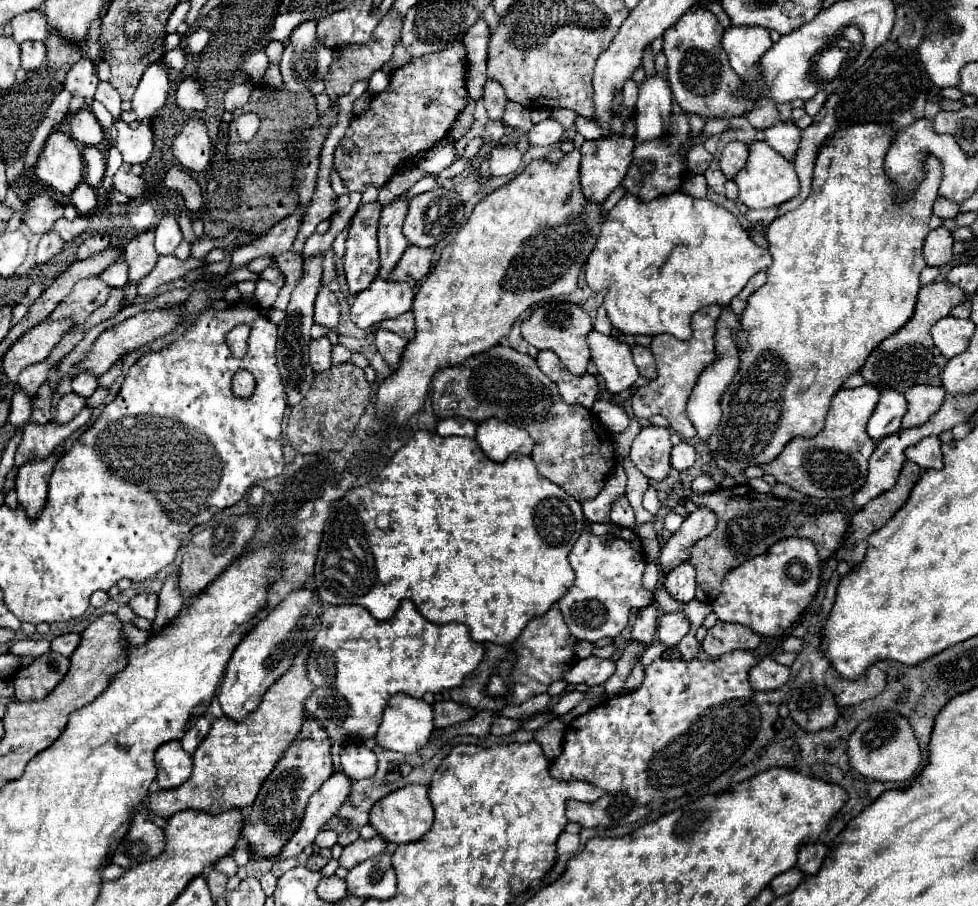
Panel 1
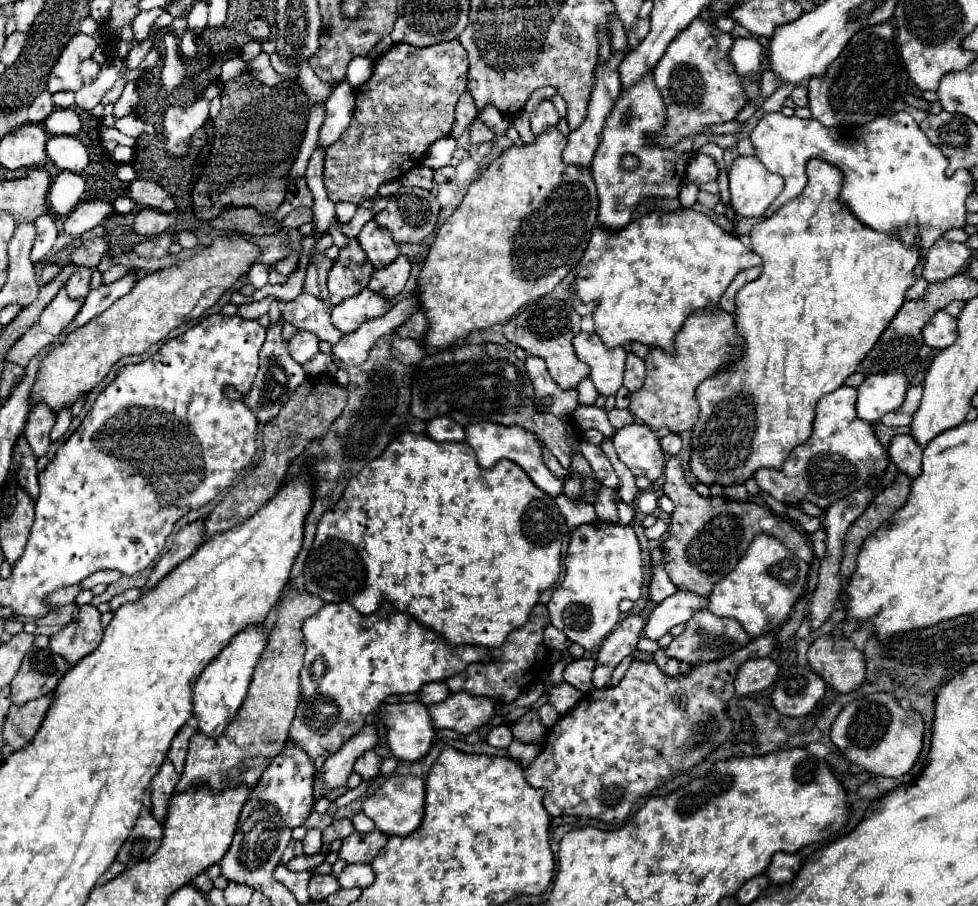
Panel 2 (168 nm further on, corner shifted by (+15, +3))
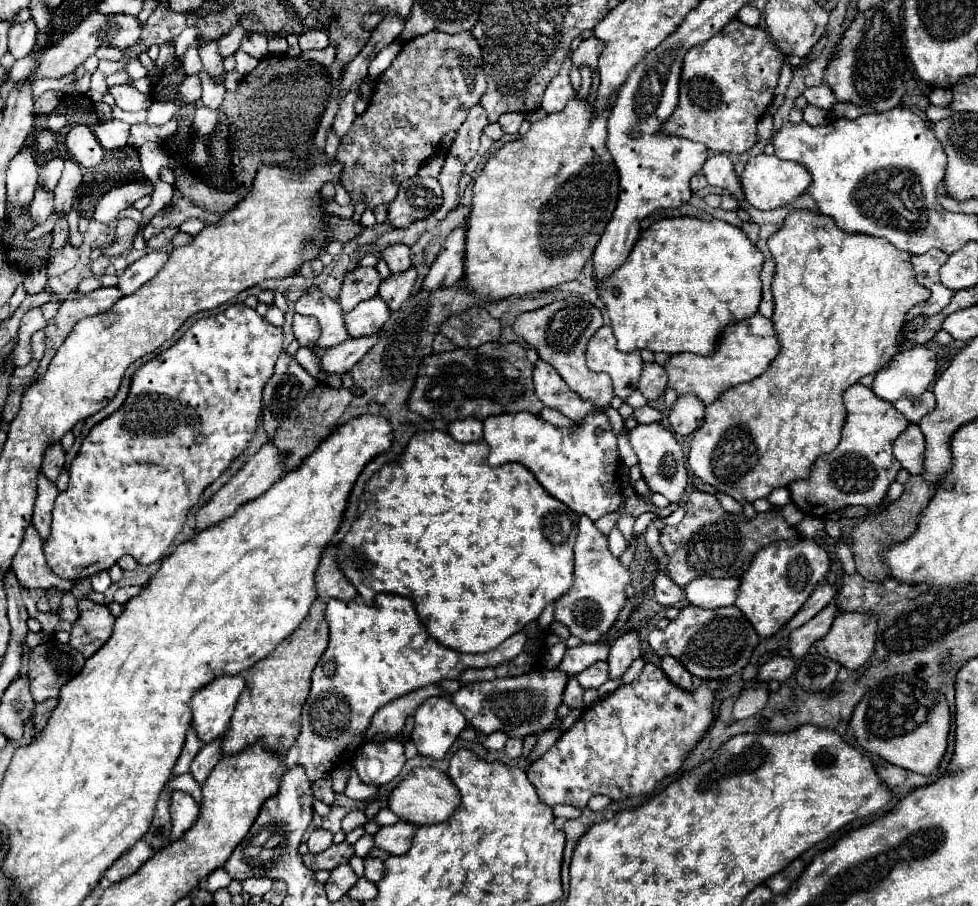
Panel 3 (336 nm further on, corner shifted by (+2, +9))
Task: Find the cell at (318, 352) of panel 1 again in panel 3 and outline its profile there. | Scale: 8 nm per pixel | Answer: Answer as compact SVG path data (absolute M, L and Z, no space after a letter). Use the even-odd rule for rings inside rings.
M294 315L294 335L300 345L310 345L318 341L320 335L320 323L316 317L304 317L304 315Z

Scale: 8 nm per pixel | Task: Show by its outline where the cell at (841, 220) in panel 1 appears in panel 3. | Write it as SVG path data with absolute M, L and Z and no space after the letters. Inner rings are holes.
M794 209L790 211L790 215L784 219L784 225L768 237L768 249L774 257L774 261L778 261L778 271L774 275L772 281L772 291L774 291L774 315L772 315L772 323L774 323L774 331L776 337L780 341L780 353L776 355L776 359L770 363L768 371L762 373L760 377L748 381L748 383L740 383L736 387L726 389L708 409L704 415L704 423L702 427L696 431L694 439L692 439L692 449L688 453L688 467L694 475L698 475L704 483L714 485L718 491L724 491L728 495L732 495L736 501L756 501L760 497L768 497L768 493L774 487L786 487L792 481L800 481L806 479L810 475L810 467L814 463L814 459L818 455L830 453L838 441L840 441L840 429L844 425L844 403L842 403L842 393L844 389L848 389L850 385L858 383L860 377L868 375L868 373L876 373L882 365L886 365L894 355L896 355L896 347L898 347L898 333L904 325L906 313L916 305L922 303L930 297L930 289L918 285L912 263L910 263L910 253L908 251L900 251L894 249L894 245L890 245L890 241L880 239L880 237L872 237L866 233L848 233L844 229L840 229L836 225L836 221L832 217L826 217L822 213L814 213L812 209Z

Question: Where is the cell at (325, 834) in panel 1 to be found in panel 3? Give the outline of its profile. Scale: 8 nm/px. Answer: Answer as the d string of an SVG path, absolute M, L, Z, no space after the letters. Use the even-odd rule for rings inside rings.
M314 829L314 833L308 839L310 853L322 853L332 845L332 833L328 829Z

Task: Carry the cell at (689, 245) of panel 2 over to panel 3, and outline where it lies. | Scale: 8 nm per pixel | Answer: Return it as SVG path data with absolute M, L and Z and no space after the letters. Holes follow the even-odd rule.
M666 217L640 233L628 259L614 273L606 275L596 291L606 305L610 327L620 351L650 349L652 353L664 351L668 355L684 351L708 355L716 349L716 341L728 323L746 319L758 311L762 297L762 265L764 255L760 249L742 229L730 223L720 219L700 221L692 217Z

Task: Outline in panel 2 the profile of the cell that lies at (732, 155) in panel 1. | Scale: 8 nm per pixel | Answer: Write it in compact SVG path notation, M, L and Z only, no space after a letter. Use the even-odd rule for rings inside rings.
M695 155L687 165L687 179L695 185L717 181L717 175L719 175L717 163L707 155Z

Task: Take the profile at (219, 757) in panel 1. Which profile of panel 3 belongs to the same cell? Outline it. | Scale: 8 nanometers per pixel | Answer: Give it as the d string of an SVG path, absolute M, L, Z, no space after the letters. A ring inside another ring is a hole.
M328 553L316 569L316 591L318 595L298 629L294 629L294 633L282 641L274 653L244 671L246 691L236 705L236 721L232 721L230 729L222 737L222 753L236 755L242 753L248 745L260 743L266 751L282 757L300 735L300 715L310 691L310 675L328 645L328 625L324 621L326 601L332 597L352 599L356 595L356 589L338 573L334 553Z

